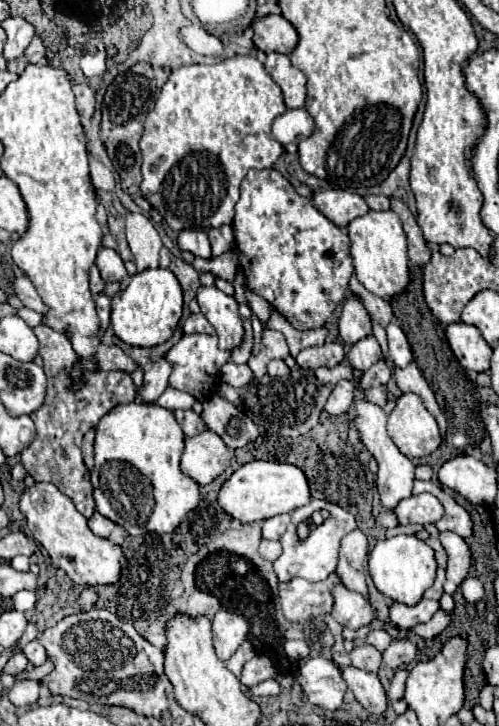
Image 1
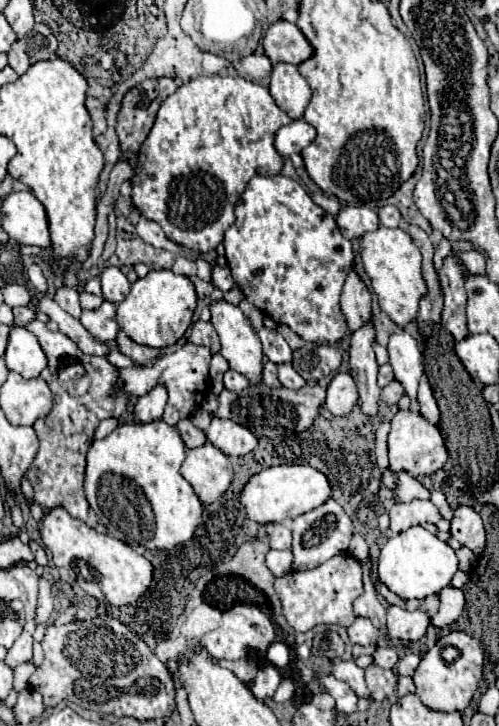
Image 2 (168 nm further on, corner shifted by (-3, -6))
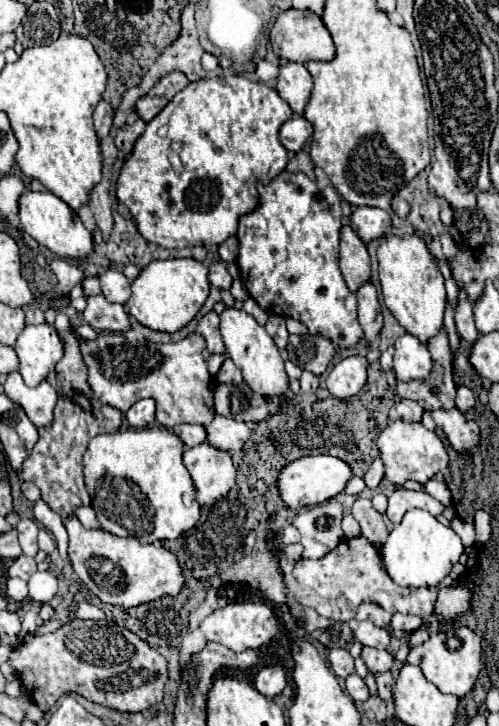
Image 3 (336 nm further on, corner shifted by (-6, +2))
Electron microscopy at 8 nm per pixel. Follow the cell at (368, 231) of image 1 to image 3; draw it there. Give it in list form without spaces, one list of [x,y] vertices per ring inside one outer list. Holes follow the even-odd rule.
[[[388,232],[378,248],[378,262],[382,296],[388,310],[408,334],[416,336],[422,344],[428,344],[428,340],[434,338],[442,328],[442,318],[446,310],[446,288],[444,276],[438,264],[428,254],[424,240],[416,234],[408,238],[398,238]]]

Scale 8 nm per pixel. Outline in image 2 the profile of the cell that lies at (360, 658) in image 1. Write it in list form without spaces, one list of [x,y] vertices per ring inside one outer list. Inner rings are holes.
[[[369,664],[365,668],[365,680],[367,680],[367,688],[371,690],[371,698],[377,702],[389,698],[397,690],[397,676],[375,664]]]

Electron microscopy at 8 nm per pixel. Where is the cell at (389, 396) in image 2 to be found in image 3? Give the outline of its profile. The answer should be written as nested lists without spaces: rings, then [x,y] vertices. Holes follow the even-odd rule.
[[[446,330],[428,342],[432,354],[432,374],[424,380],[398,382],[396,394],[400,398],[416,400],[424,410],[452,410],[456,398],[456,386],[452,380],[452,352],[448,346]]]

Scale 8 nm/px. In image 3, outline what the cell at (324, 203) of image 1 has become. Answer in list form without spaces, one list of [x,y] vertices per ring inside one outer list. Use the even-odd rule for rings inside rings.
[[[360,206],[360,208],[354,208],[350,226],[368,244],[372,240],[382,238],[388,232],[388,228],[392,228],[392,218],[386,210]]]

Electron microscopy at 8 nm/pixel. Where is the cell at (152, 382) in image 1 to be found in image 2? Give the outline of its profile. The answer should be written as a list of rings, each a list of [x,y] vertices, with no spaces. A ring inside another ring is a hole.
[[[157,384],[155,388],[151,388],[147,394],[139,396],[137,404],[135,404],[135,418],[139,422],[149,422],[149,420],[159,420],[163,416],[167,404],[167,390],[163,384]]]

